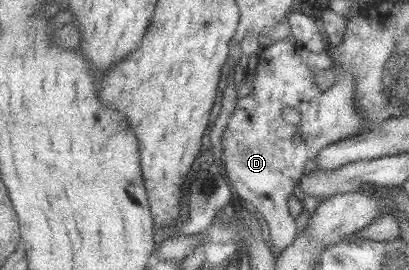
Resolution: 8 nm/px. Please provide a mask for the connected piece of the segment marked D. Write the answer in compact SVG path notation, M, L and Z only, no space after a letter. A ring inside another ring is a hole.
M288 39L271 41L268 45L262 46L257 54L251 88L250 91L244 90L239 93L238 98L235 99L235 107L221 134L221 153L217 162L221 164L220 172L225 175L225 179L231 186L235 203L249 206L255 212L259 212L269 227L271 243L277 251L281 252L296 238L297 228L294 218L288 213L288 205L293 202L292 190L303 174L305 162L315 158L324 146L355 136L370 125L353 104L352 76L346 70L342 70L338 64L334 64L327 51L315 54L303 49L297 42L291 43ZM325 69L336 70L336 81L330 88L320 91L313 84L313 75L318 70ZM286 106L292 106L299 111L299 122L289 124L282 117L281 108Z

